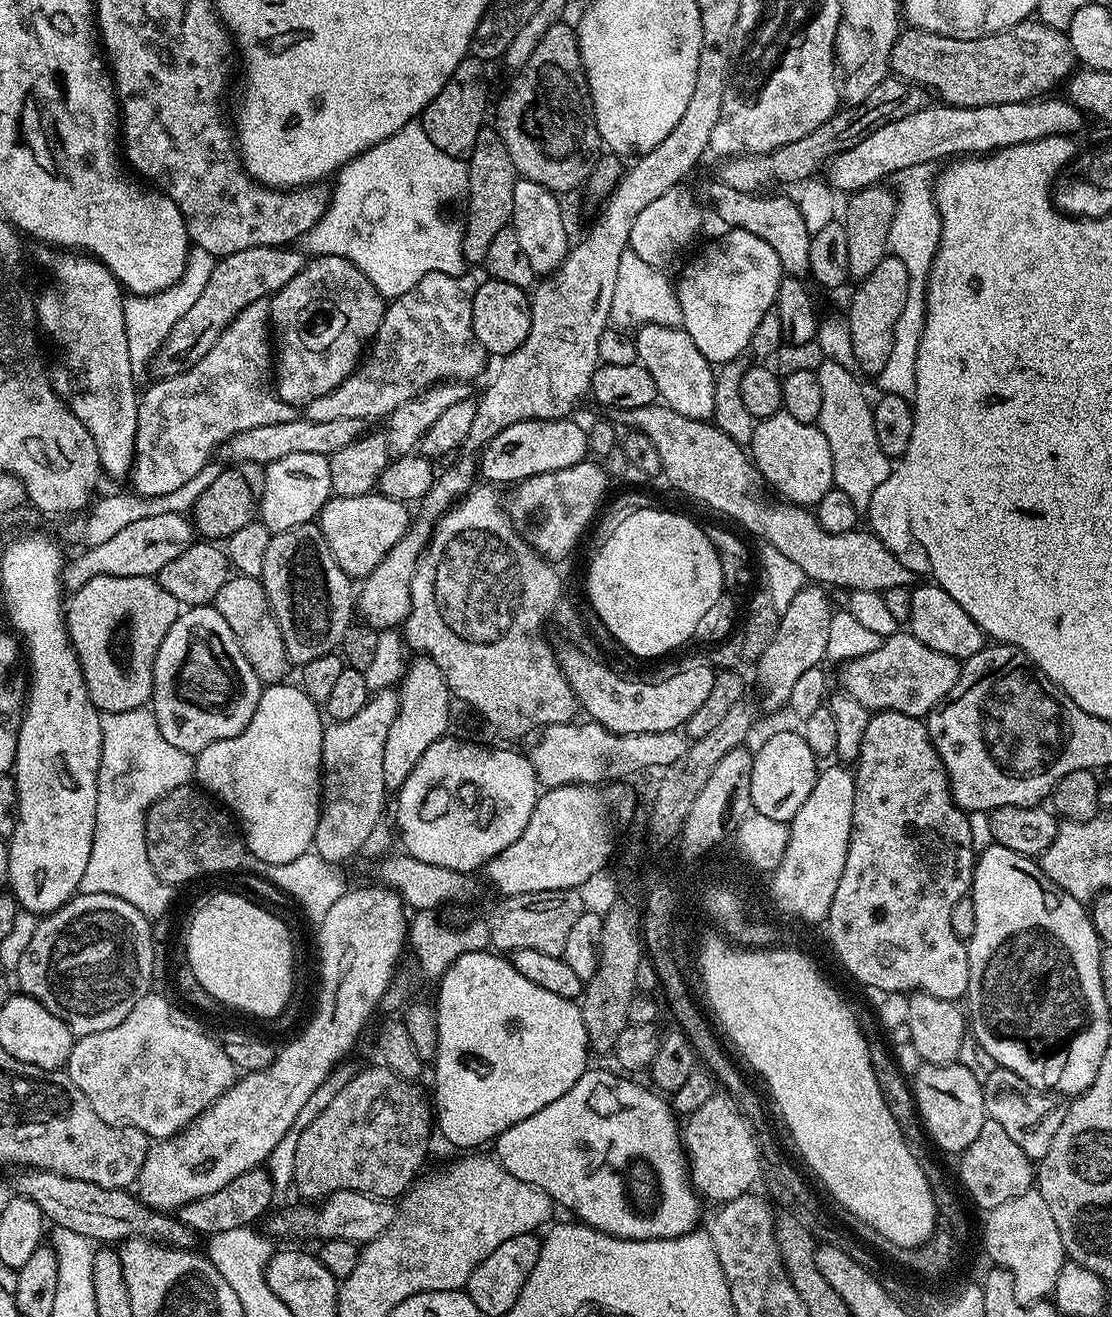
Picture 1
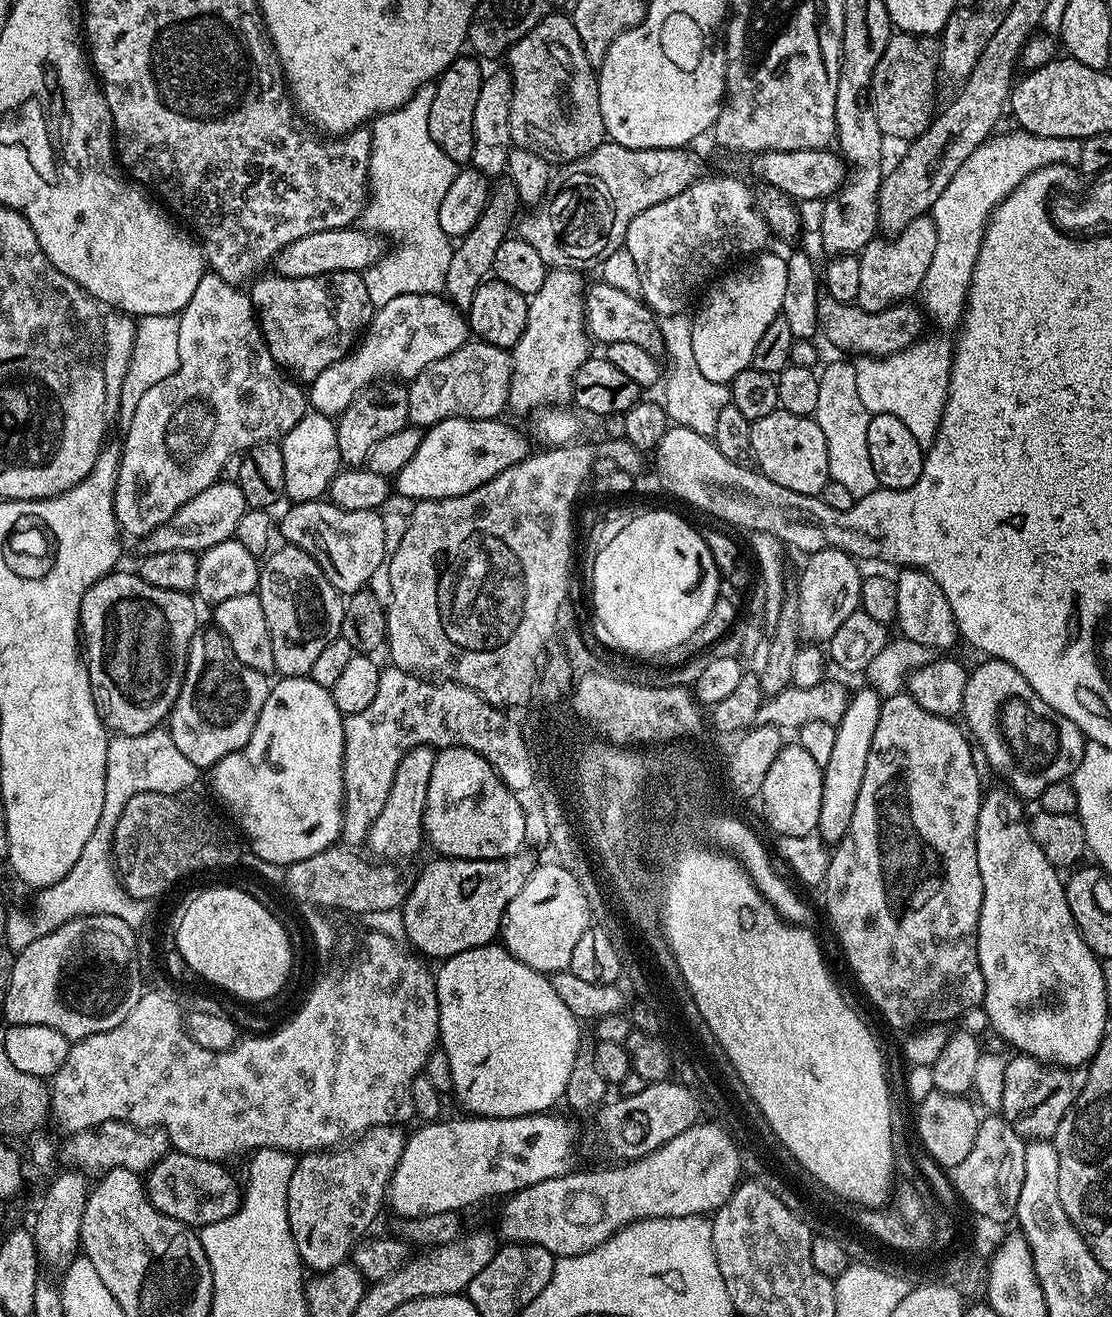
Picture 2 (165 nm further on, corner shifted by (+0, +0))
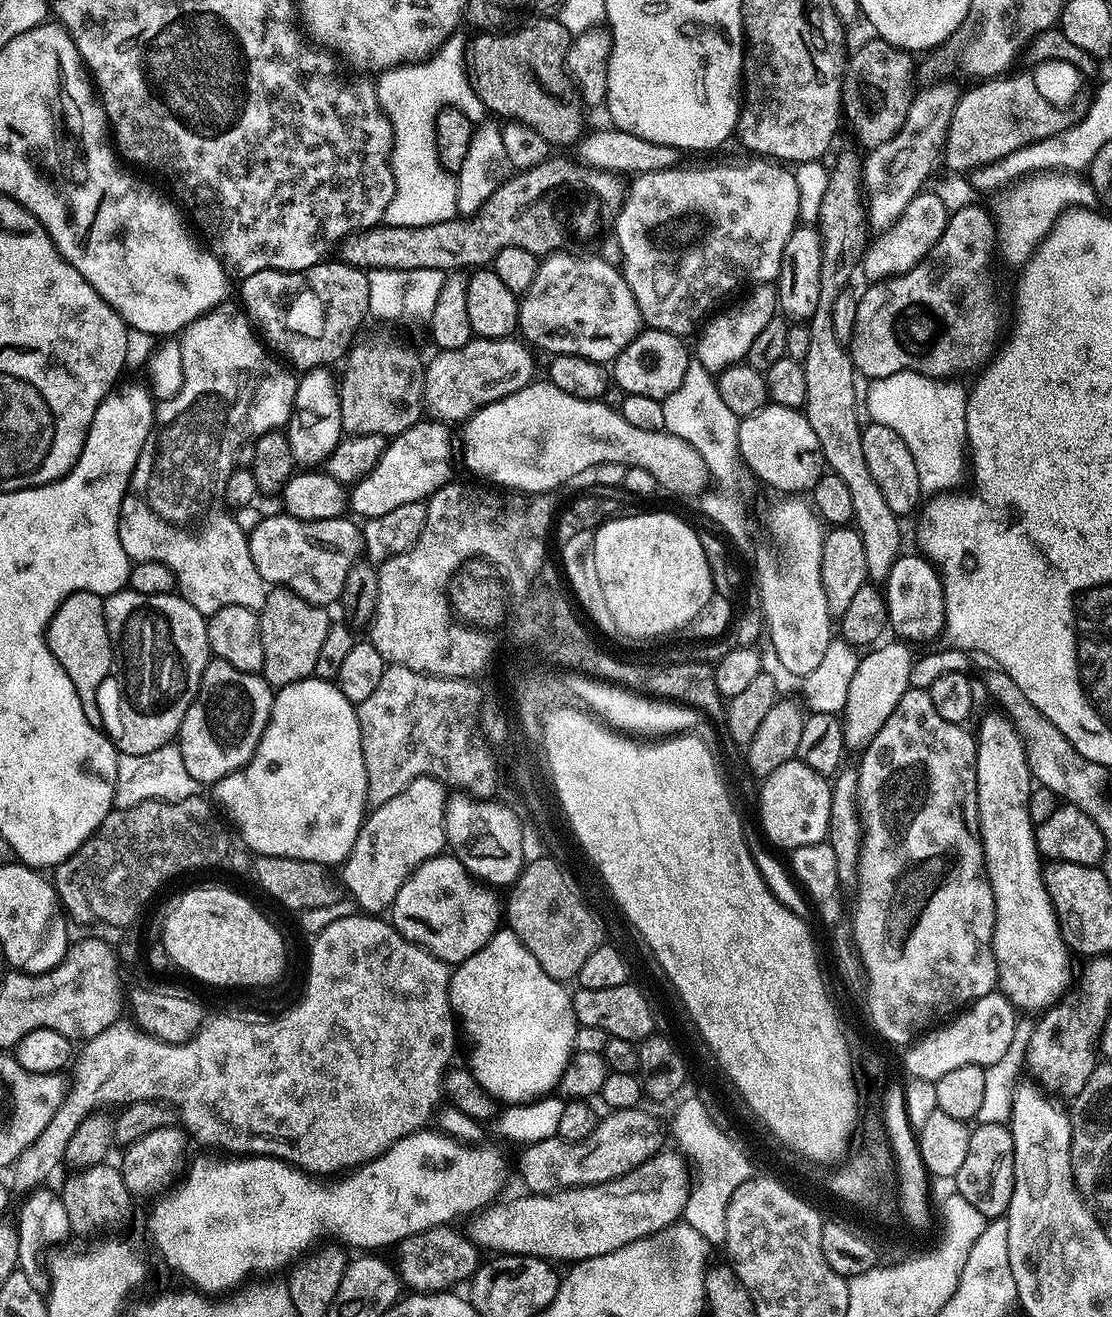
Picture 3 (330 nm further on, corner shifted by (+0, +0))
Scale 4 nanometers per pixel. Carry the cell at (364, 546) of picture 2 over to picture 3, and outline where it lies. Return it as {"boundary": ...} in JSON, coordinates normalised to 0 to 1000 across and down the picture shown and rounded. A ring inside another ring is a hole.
{"boundary":[[[258,390],[251,391],[238,391],[223,407],[228,430],[241,445],[259,446],[285,460],[302,459],[308,451],[315,431],[326,419],[325,399],[314,393],[269,395]]]}

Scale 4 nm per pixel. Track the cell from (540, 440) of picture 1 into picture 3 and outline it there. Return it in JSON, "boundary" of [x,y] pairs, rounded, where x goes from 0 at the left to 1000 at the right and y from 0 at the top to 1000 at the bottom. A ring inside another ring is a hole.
{"boundary":[[[379,317],[372,323],[366,325],[364,328],[359,328],[348,335],[344,348],[340,348],[340,354],[329,360],[322,367],[315,371],[315,386],[320,388],[324,393],[332,393],[351,390],[357,387],[358,384],[365,382],[376,382],[384,380],[395,371],[404,367],[406,361],[406,331],[403,329],[404,323],[391,317]]]}

